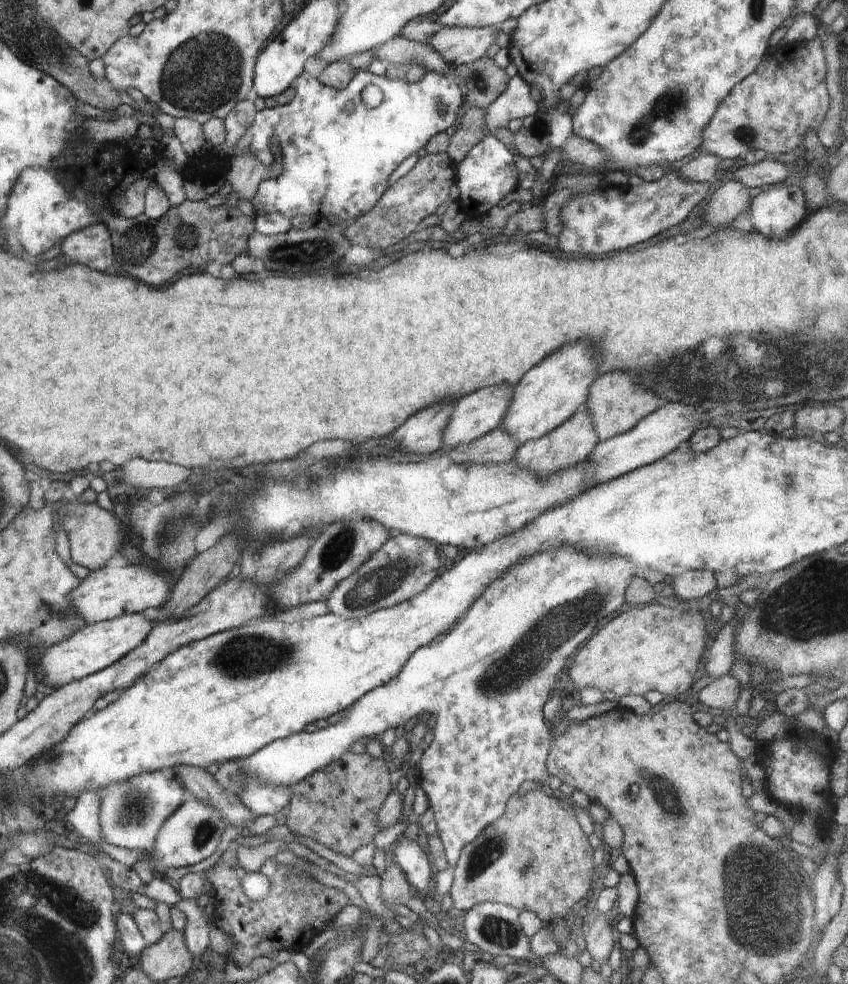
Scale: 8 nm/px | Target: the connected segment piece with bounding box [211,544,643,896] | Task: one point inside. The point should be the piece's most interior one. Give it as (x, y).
(486, 681)

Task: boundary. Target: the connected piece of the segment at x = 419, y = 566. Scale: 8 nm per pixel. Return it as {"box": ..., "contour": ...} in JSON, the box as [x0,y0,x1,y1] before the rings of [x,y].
{"box":[325,533,444,619],"contour":[[[392,533],[384,546],[376,550],[352,576],[336,584],[325,602],[328,610],[343,619],[362,618],[378,610],[394,608],[396,604],[426,592],[444,567],[436,549],[436,544],[429,540]]]}

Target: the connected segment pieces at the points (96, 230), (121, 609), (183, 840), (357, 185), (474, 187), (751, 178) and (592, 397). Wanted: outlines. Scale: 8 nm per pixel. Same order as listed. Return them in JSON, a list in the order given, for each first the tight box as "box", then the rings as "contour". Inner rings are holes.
[{"box":[60,220,114,272],"contour":[[[98,220],[82,230],[70,233],[65,237],[60,262],[66,264],[84,264],[94,270],[106,272],[106,268],[114,262],[114,251],[110,242],[109,228]]]},{"box":[70,564,170,624],"contour":[[[156,564],[151,566],[103,567],[91,571],[70,594],[70,602],[84,624],[106,622],[123,614],[141,613],[146,608],[160,609],[170,595],[170,580]]]},{"box":[150,798,227,876],"contour":[[[198,798],[182,803],[180,808],[162,824],[156,836],[156,848],[150,852],[150,866],[157,875],[164,876],[168,868],[196,866],[206,860],[218,849],[222,833],[227,824],[222,820],[220,810],[202,804]]]},{"box":[233,67,465,220],"contour":[[[453,67],[452,72],[444,76],[436,72],[425,72],[422,80],[414,84],[400,79],[390,80],[384,75],[377,76],[367,69],[356,70],[350,84],[340,90],[324,86],[318,78],[303,71],[298,76],[298,91],[294,99],[288,104],[265,107],[258,111],[252,126],[246,128],[234,148],[233,156],[254,152],[256,160],[260,160],[264,166],[274,166],[276,154],[272,152],[272,139],[278,144],[276,152],[282,160],[282,172],[278,178],[260,182],[251,200],[256,216],[280,213],[290,219],[295,216],[315,216],[318,219],[336,216],[350,220],[367,213],[388,188],[388,178],[396,167],[408,156],[424,148],[432,136],[448,130],[458,118],[460,108],[465,107],[463,85],[458,83],[458,72],[455,69]],[[370,84],[376,84],[383,94],[381,104],[373,109],[367,108],[360,97],[362,90]],[[349,102],[354,105],[350,112],[344,108]]]},{"box":[456,135,518,216],"contour":[[[486,135],[470,148],[457,166],[456,183],[460,188],[458,203],[468,216],[482,216],[494,208],[506,194],[518,187],[518,170],[514,153],[494,135]]]},{"box":[732,158,794,188],"contour":[[[764,158],[756,164],[746,164],[740,167],[732,180],[740,182],[746,188],[756,188],[756,186],[772,186],[780,184],[793,172],[794,168],[772,158]]]},{"box":[584,370,663,441],"contour":[[[614,370],[614,372],[601,374],[592,382],[592,386],[588,390],[588,402],[584,409],[590,412],[596,436],[603,441],[632,430],[642,418],[653,413],[663,404],[662,398],[658,398],[652,390],[638,386],[630,378],[630,374],[626,374],[622,370]]]}]

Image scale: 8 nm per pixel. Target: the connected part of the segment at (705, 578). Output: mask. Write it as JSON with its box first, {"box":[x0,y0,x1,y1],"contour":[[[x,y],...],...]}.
{"box":[667,569,717,602],"contour":[[[706,569],[688,570],[669,578],[667,582],[673,587],[673,599],[682,602],[704,598],[717,585],[715,574]]]}

